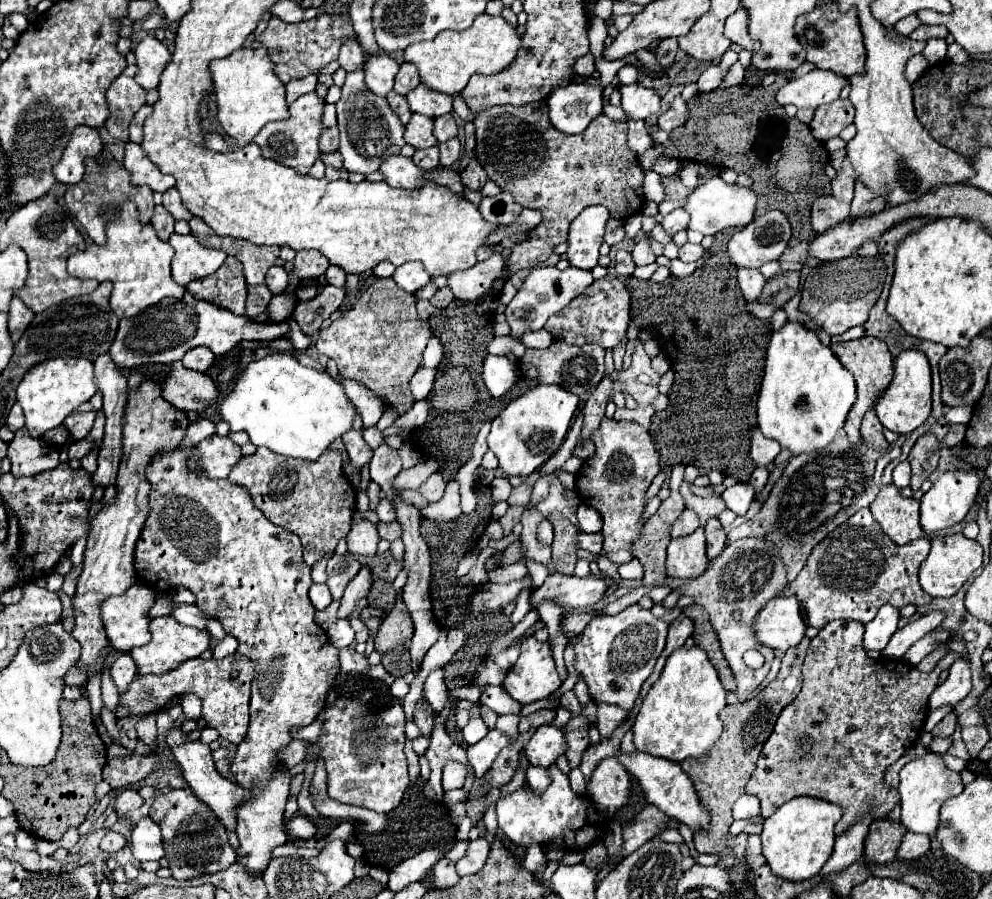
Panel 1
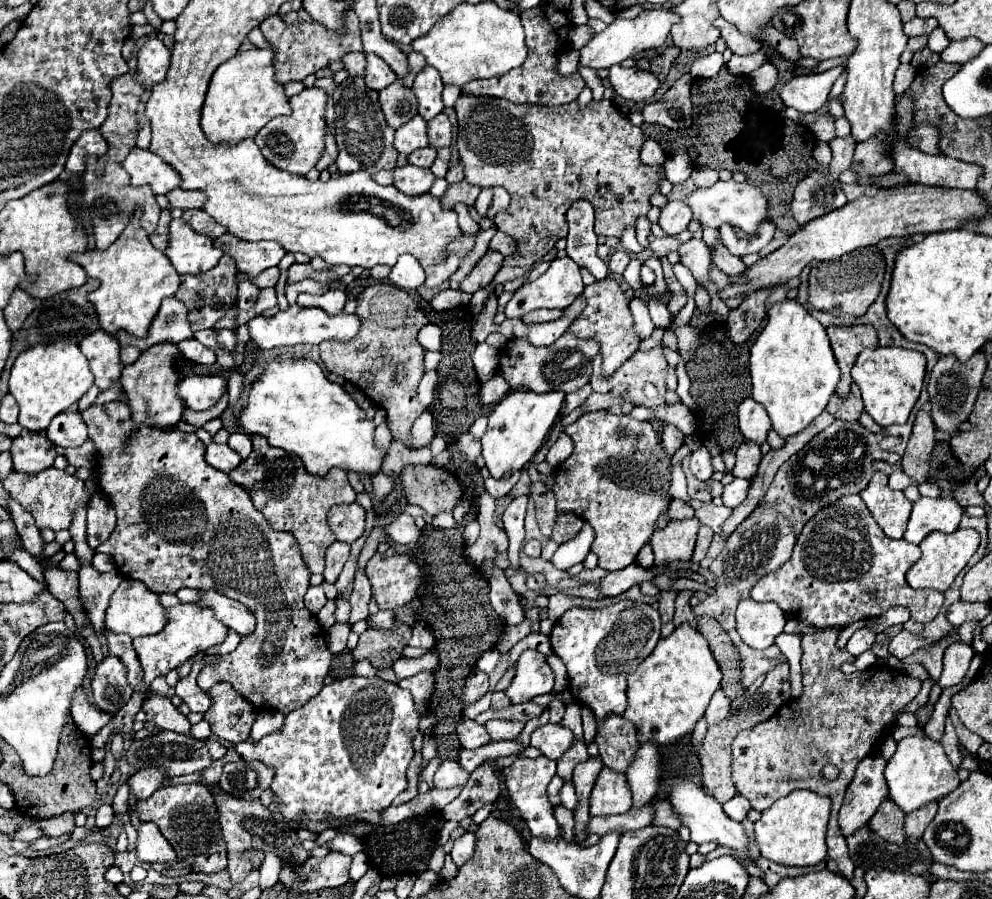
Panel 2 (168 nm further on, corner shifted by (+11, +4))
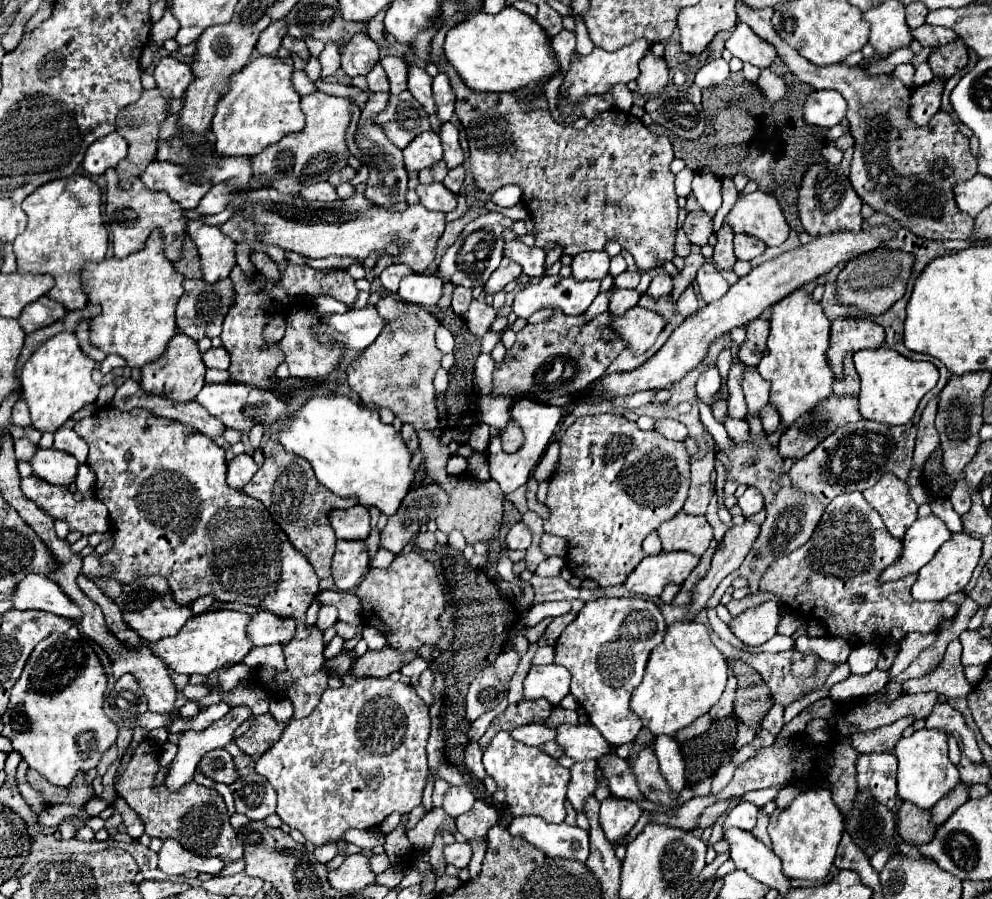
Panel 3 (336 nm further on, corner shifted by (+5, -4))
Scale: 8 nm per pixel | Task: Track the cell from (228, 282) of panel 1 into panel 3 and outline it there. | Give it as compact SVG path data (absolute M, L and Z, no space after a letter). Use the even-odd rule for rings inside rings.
M223 278L215 284L207 284L205 280L185 280L185 294L177 304L177 326L193 340L215 338L221 332L221 324L235 302L235 290L231 278Z

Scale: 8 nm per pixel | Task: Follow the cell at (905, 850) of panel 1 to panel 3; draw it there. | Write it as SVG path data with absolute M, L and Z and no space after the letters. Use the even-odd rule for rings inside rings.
M959 784L959 788L955 788L955 792L949 792L947 796L943 796L943 800L939 800L939 804L935 804L935 808L931 808L931 824L941 826L961 804L965 804L967 788L969 788L969 784Z

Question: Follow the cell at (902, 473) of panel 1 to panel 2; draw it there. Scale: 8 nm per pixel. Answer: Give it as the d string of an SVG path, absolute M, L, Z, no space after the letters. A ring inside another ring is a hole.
M899 468L899 470L895 470L891 476L889 476L889 488L891 490L905 490L905 488L909 488L909 486L913 486L915 482L913 480L909 480L909 476Z

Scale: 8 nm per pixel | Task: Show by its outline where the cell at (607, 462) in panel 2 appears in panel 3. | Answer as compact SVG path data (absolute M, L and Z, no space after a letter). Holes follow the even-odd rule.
M599 414L599 416L585 416L575 420L561 436L559 440L561 446L561 458L557 462L557 468L551 476L549 482L549 494L547 494L547 508L551 510L551 518L545 520L545 532L553 534L553 536L561 536L569 542L569 552L567 552L567 560L569 560L569 568L575 576L579 578L593 578L599 582L599 586L615 586L615 584L623 584L623 580L637 568L637 564L645 558L645 552L641 548L641 542L645 536L649 536L651 532L655 532L663 522L675 518L685 500L687 500L687 488L689 488L689 456L685 450L683 442L673 442L663 438L661 434L653 432L653 430L641 430L637 428L635 422L629 422L627 418L623 418L621 414Z

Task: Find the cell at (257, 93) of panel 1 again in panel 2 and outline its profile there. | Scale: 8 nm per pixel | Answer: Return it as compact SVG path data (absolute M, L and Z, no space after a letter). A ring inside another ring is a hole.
M251 48L251 50L239 50L237 56L231 60L223 62L209 84L207 98L203 104L203 114L201 114L201 128L205 136L213 144L239 144L245 138L253 138L269 120L275 116L289 116L291 106L289 98L285 96L285 90L281 84L275 80L275 68L273 68L273 50L261 50L261 48Z

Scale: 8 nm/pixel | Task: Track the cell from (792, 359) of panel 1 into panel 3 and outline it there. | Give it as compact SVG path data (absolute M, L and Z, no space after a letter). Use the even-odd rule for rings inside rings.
M801 288L779 300L773 306L771 334L767 340L767 354L761 358L757 370L763 380L771 384L769 404L777 408L781 422L791 428L797 418L815 410L825 398L833 394L833 370L827 360L829 350L829 326L821 304L813 302L811 296Z

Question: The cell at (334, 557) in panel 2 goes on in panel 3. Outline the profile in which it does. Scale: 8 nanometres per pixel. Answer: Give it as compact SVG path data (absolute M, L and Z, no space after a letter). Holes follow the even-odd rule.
M339 540L331 564L335 586L343 592L355 588L365 568L369 568L367 544L361 540Z

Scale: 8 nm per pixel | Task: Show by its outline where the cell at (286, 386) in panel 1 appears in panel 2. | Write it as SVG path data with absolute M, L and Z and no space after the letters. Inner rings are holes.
M289 354L269 360L263 376L249 390L249 404L239 412L245 434L261 434L275 448L297 454L309 474L325 476L331 468L373 478L383 464L383 452L375 446L375 422L343 390L329 382L319 364L297 360Z

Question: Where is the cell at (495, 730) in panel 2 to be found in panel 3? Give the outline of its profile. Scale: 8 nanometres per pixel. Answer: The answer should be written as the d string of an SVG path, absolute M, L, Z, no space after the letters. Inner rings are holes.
M525 724L525 726L509 730L509 734L515 740L519 740L519 742L523 742L527 746L541 746L541 744L545 744L549 740L555 740L555 732L557 730L547 728L545 724Z

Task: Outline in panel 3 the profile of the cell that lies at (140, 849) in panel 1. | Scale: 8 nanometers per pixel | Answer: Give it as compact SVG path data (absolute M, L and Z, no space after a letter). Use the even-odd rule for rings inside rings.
M171 838L163 840L163 846L161 846L157 858L159 858L159 870L169 876L179 876L189 870L207 872L207 874L215 876L225 866L223 862L219 862L215 858L203 858L203 856L195 856L195 854L187 852L179 842L175 842Z

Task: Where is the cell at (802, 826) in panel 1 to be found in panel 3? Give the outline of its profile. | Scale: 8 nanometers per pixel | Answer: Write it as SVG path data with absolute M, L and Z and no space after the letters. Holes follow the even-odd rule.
M827 788L801 792L787 808L775 810L769 818L769 836L773 852L781 858L781 870L787 878L821 880L829 874L843 832L843 816L831 800Z

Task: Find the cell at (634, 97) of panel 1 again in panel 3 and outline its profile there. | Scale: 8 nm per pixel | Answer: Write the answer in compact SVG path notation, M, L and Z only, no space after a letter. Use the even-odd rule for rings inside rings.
M653 52L641 60L641 74L637 76L637 92L639 94L657 94L661 88L665 88L669 80L669 68L663 58L655 58Z

